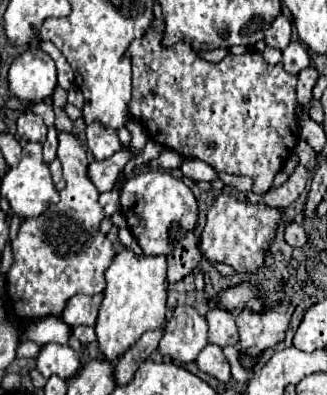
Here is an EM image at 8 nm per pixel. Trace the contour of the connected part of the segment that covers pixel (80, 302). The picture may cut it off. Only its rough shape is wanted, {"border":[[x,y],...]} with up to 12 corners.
{"border":[[75,294],[61,318],[71,328],[95,326],[101,294]]}

